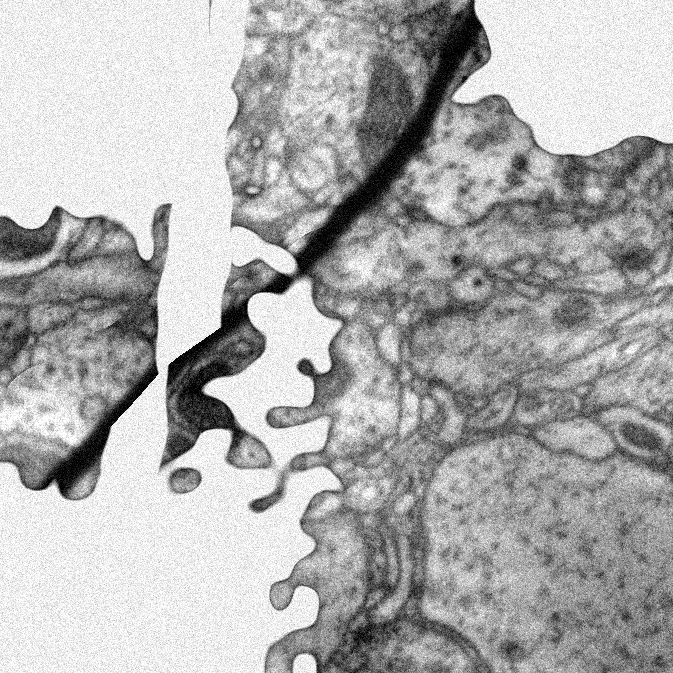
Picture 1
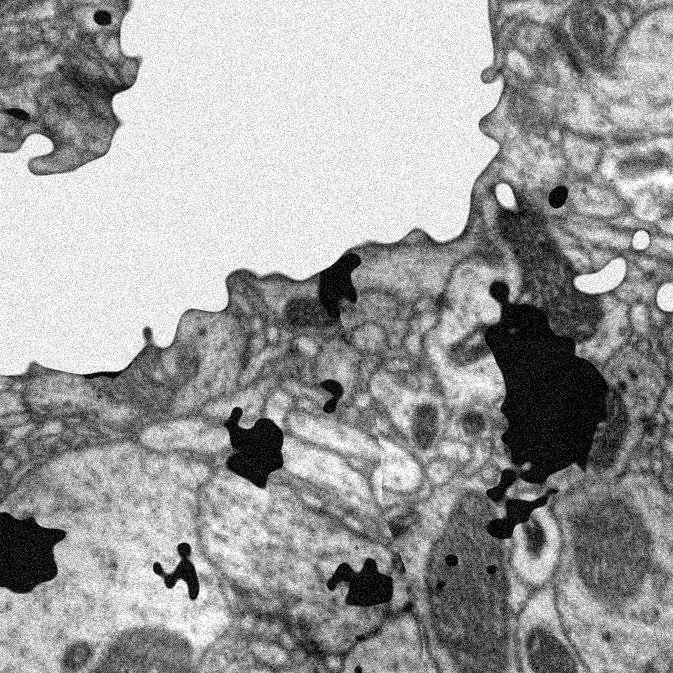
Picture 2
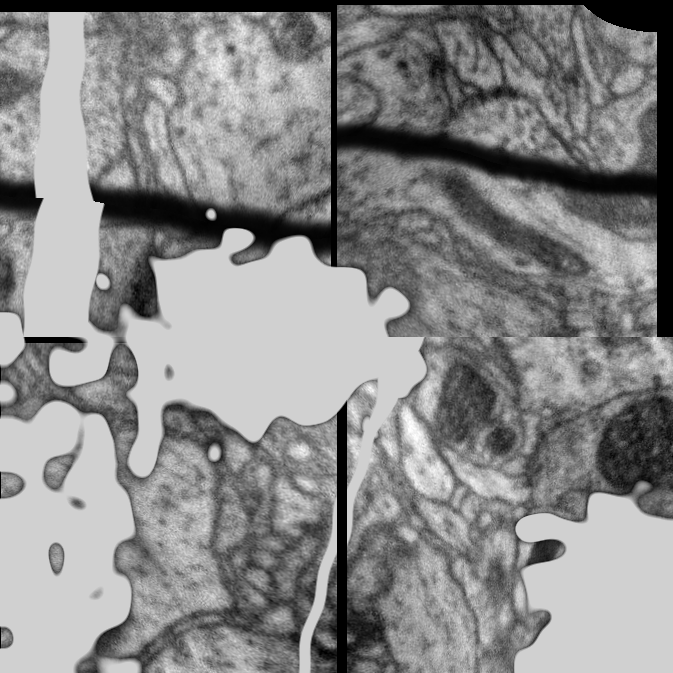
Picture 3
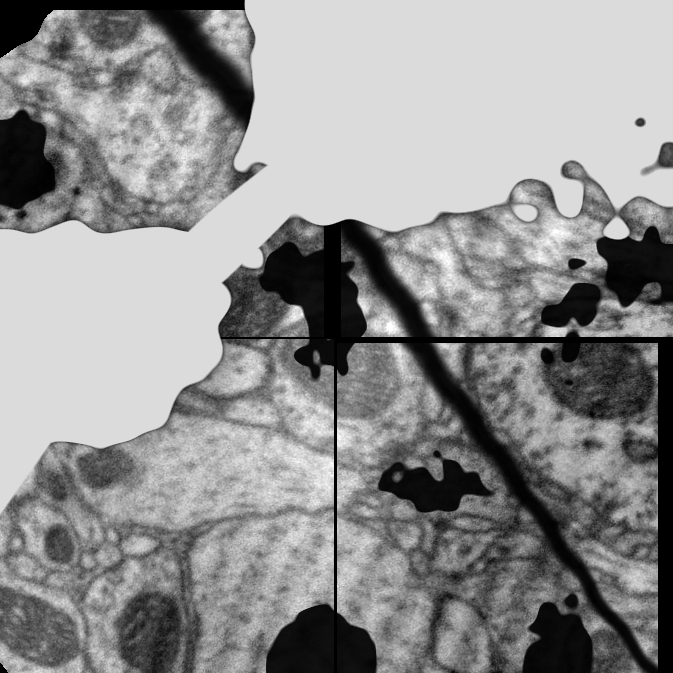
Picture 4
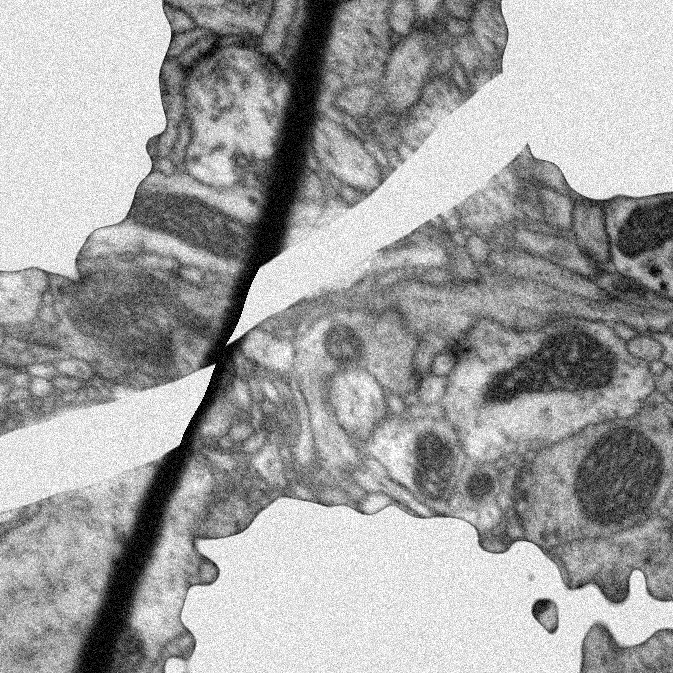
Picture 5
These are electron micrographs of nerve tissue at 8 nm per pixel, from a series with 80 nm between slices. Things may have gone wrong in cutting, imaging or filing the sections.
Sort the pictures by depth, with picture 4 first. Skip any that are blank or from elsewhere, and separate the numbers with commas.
4, 1, 3, 5, 2

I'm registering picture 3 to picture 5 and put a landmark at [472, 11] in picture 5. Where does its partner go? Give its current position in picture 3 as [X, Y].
[198, 86]

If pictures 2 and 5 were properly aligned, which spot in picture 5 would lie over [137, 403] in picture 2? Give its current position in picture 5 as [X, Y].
[145, 369]

